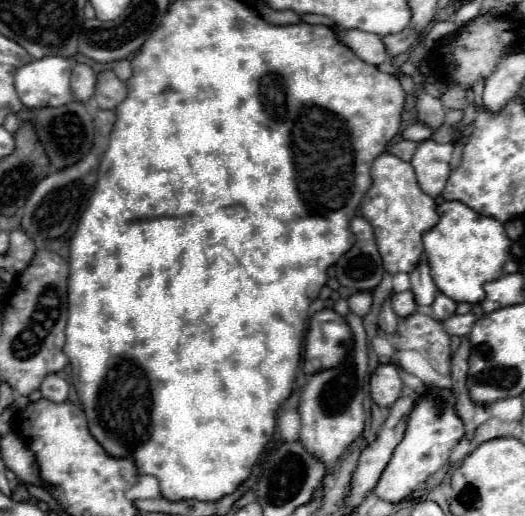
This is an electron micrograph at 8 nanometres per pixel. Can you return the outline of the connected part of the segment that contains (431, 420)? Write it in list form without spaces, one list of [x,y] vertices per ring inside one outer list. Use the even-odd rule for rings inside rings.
[[[427,388],[423,396],[415,400],[415,406],[407,418],[407,430],[403,440],[397,444],[393,458],[381,474],[381,480],[375,486],[375,494],[383,500],[403,500],[419,484],[423,484],[431,474],[435,474],[447,460],[451,450],[465,434],[465,424],[455,412],[457,396],[447,388]]]

